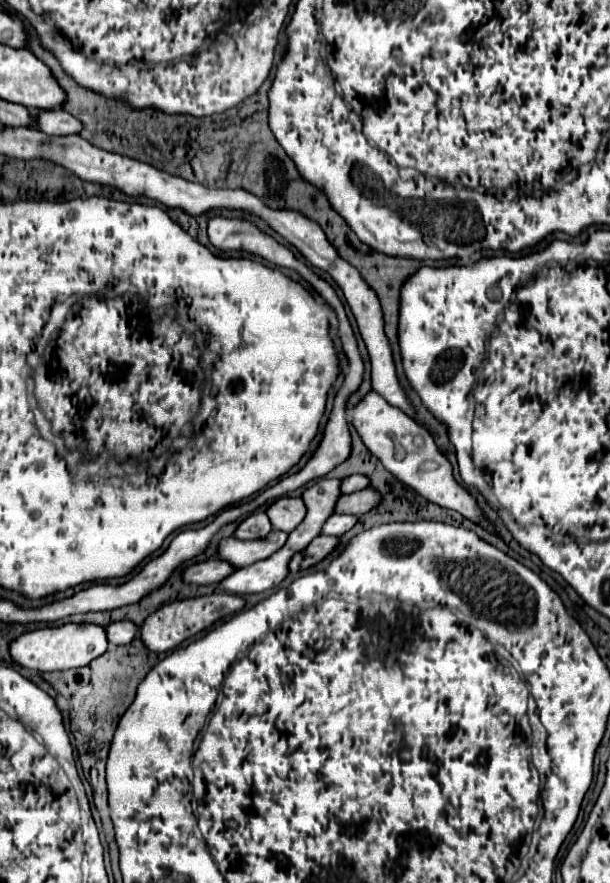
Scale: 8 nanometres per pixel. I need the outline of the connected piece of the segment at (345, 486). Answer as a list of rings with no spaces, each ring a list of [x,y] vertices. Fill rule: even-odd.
[[[350,475],[346,479],[342,479],[342,485],[340,485],[340,491],[342,493],[354,493],[354,491],[362,491],[368,487],[368,479],[364,475]]]

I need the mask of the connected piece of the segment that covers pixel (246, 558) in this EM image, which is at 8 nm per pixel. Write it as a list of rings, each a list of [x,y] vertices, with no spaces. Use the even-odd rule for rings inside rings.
[[[272,529],[268,533],[268,537],[256,539],[256,541],[240,541],[236,537],[226,537],[226,539],[220,539],[220,543],[218,543],[216,559],[226,561],[236,569],[248,567],[248,565],[276,553],[276,549],[280,549],[280,545],[284,545],[286,537],[288,537],[288,533],[276,531],[276,529]]]

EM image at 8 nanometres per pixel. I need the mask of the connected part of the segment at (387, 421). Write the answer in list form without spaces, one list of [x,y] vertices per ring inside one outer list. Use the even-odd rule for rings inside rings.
[[[368,391],[366,397],[352,409],[352,425],[358,431],[362,443],[368,447],[372,455],[380,459],[380,463],[402,483],[412,487],[416,493],[420,493],[424,499],[462,513],[466,519],[482,525],[484,529],[492,531],[490,525],[484,521],[484,517],[478,511],[476,499],[460,487],[452,477],[452,465],[448,459],[440,453],[434,439],[430,437],[428,429],[418,425],[414,419],[410,419],[402,409],[390,405],[382,395]]]

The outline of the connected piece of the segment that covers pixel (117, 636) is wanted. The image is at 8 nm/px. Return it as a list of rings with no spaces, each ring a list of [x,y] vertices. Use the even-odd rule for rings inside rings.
[[[114,621],[104,627],[110,645],[126,645],[136,635],[136,625],[130,621]]]

